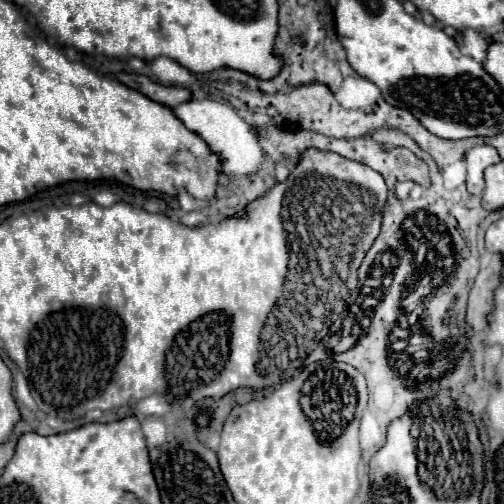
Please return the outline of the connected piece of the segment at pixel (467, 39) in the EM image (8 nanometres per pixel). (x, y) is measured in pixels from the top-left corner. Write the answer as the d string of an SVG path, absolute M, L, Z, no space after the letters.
M458 30L458 36L462 38L460 50L468 56L472 56L476 62L484 62L486 56L486 36L476 30Z

